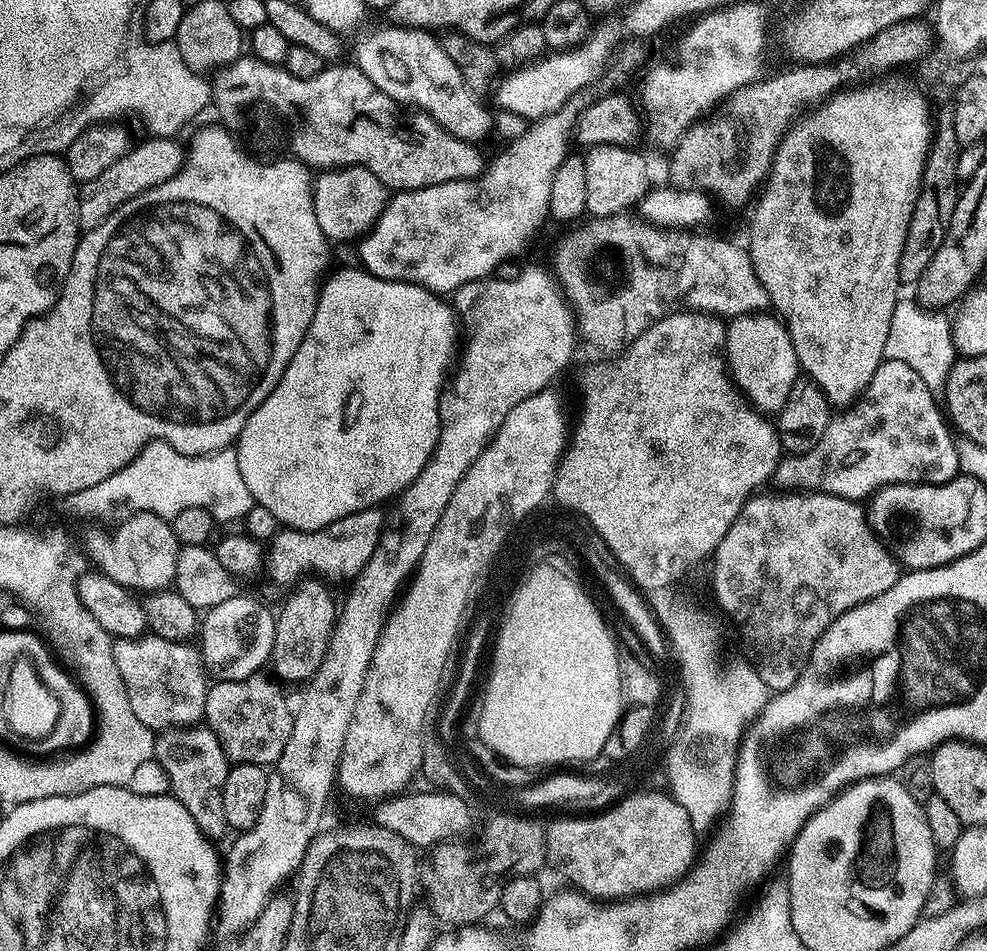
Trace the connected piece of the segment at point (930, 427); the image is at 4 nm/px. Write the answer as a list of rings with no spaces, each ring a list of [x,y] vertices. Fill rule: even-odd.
[[[884,359],[878,366],[878,370],[874,370],[874,378],[870,378],[870,382],[860,396],[860,399],[851,405],[850,410],[845,411],[848,413],[838,420],[836,418],[829,419],[828,425],[826,426],[826,434],[822,434],[822,442],[818,442],[818,446],[814,446],[814,450],[810,450],[805,456],[787,455],[784,459],[781,459],[780,463],[776,466],[775,483],[780,483],[777,485],[784,490],[825,492],[838,498],[864,502],[871,497],[872,493],[877,492],[879,488],[884,488],[888,484],[945,484],[946,482],[950,482],[961,471],[960,452],[956,449],[955,442],[952,441],[953,433],[950,431],[950,424],[946,419],[945,413],[942,411],[937,397],[935,400],[932,396],[935,396],[933,389],[928,388],[926,382],[922,382],[922,378],[917,372],[911,366],[906,366],[906,362]]]

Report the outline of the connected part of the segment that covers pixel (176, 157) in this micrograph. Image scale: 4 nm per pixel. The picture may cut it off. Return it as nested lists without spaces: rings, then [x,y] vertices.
[[[144,138],[140,145],[129,147],[118,162],[106,166],[98,178],[83,181],[78,188],[76,202],[76,218],[81,229],[87,230],[98,226],[118,206],[130,202],[130,198],[138,198],[146,190],[150,190],[179,175],[186,164],[186,148],[179,144],[176,138]]]

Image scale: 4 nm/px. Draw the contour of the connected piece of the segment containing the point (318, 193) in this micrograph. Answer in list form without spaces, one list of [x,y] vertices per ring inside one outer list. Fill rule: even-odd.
[[[359,166],[321,171],[315,177],[312,186],[312,201],[314,214],[318,218],[318,226],[322,234],[332,242],[336,240],[359,241],[375,224],[389,199],[390,189],[371,170]]]

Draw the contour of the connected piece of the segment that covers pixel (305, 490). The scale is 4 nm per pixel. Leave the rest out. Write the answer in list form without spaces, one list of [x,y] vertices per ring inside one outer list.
[[[363,267],[356,268],[340,268],[328,281],[321,283],[318,288],[316,297],[316,309],[314,310],[314,318],[308,323],[306,330],[306,338],[302,338],[302,342],[298,346],[298,350],[294,354],[294,358],[290,358],[290,362],[286,366],[286,370],[282,374],[282,378],[278,382],[278,386],[274,386],[274,390],[270,390],[270,394],[263,400],[254,410],[254,414],[250,414],[250,418],[246,422],[246,426],[240,432],[240,439],[236,441],[234,447],[236,449],[236,457],[238,458],[238,470],[242,470],[242,479],[246,481],[246,486],[250,489],[253,501],[262,506],[266,506],[266,510],[270,510],[270,514],[274,514],[274,518],[280,520],[281,525],[285,529],[295,530],[297,532],[313,532],[314,530],[322,530],[326,526],[330,526],[330,522],[338,522],[338,518],[346,518],[355,512],[361,512],[367,508],[387,505],[387,500],[399,497],[410,486],[410,482],[414,482],[414,478],[418,478],[418,474],[422,474],[422,470],[428,462],[430,462],[440,438],[440,396],[445,391],[446,382],[444,384],[444,375],[448,372],[448,367],[453,367],[454,361],[458,356],[458,346],[456,350],[456,339],[461,339],[462,328],[458,323],[458,313],[451,303],[448,304],[443,295],[423,288],[421,284],[401,284],[399,280],[383,280],[377,276],[371,276],[364,271]]]

